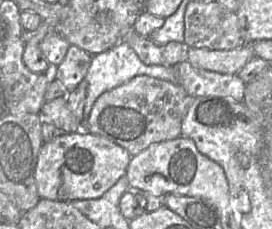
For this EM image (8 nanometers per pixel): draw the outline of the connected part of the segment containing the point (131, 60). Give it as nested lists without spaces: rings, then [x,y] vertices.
[[[120,41],[118,44],[116,44],[115,46],[111,47],[110,49],[104,52],[93,55],[90,68],[86,74],[86,77],[84,78],[84,80],[86,80],[87,82],[87,95],[86,95],[85,105],[83,108],[83,116],[84,116],[86,132],[88,132],[86,128],[86,121],[89,118],[89,115],[91,113],[91,110],[95,101],[101,94],[126,83],[127,81],[131,80],[133,77],[138,75],[147,75],[157,79],[166,80],[171,83],[177,83],[178,81],[177,76],[174,73],[173,68],[170,68],[170,67],[172,66],[165,66],[163,64],[147,65],[143,63],[141,59],[135,53],[135,51],[124,41]]]

